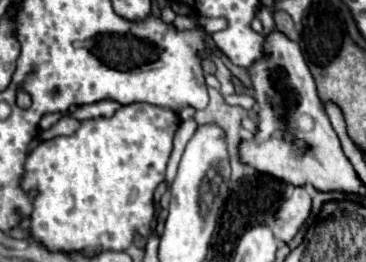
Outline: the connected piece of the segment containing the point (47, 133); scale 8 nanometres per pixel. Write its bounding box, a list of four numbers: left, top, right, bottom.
[38,116,80,140]

